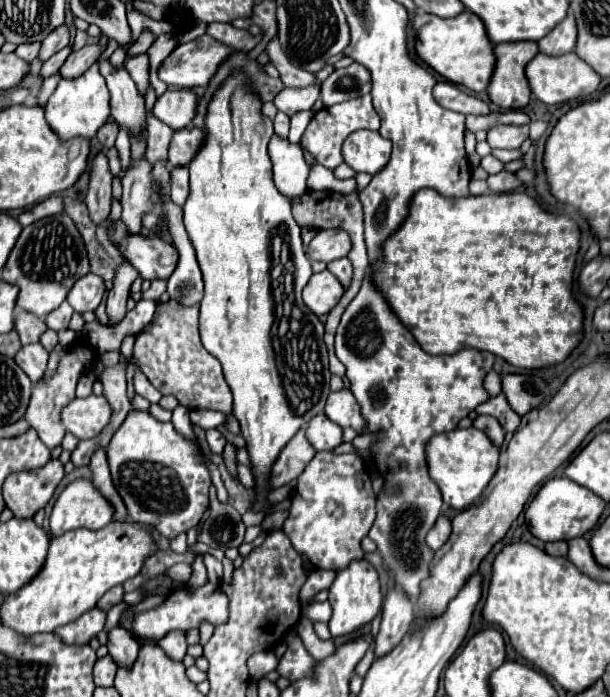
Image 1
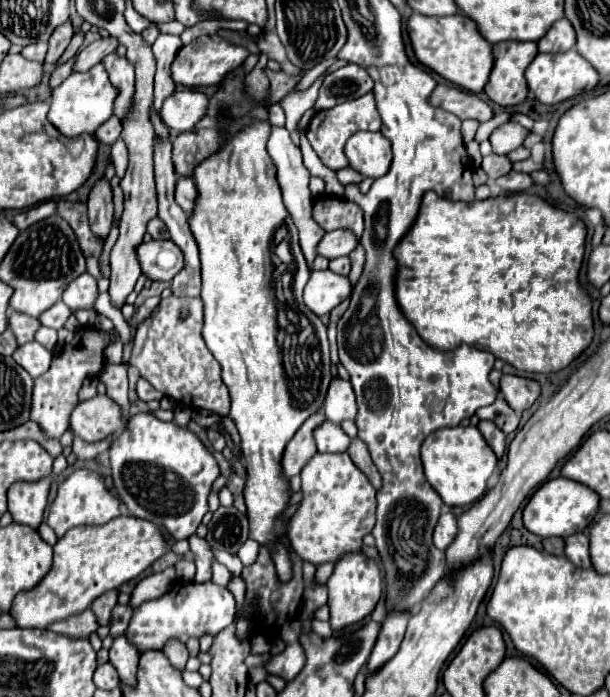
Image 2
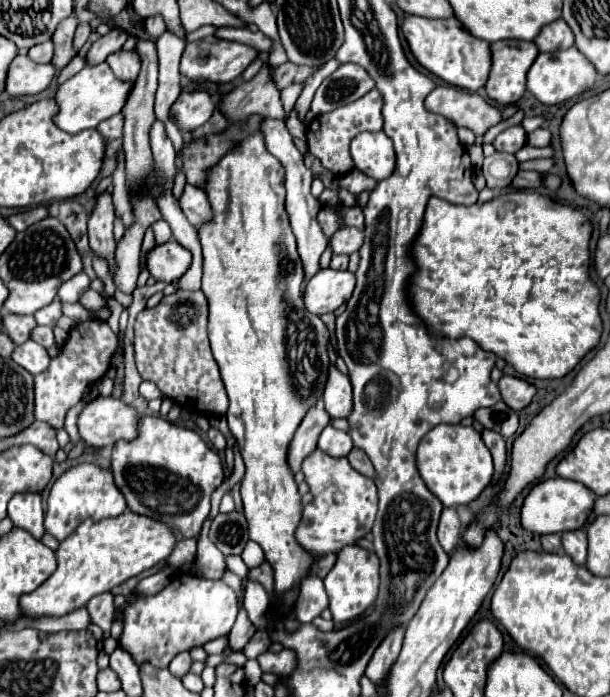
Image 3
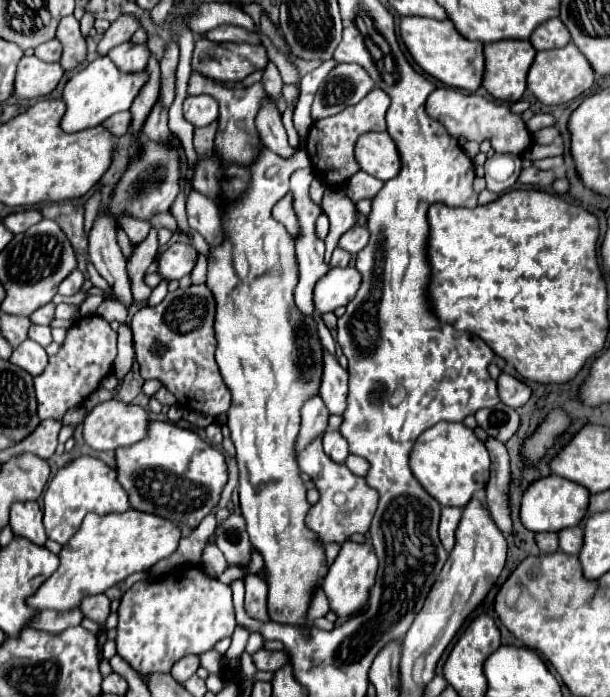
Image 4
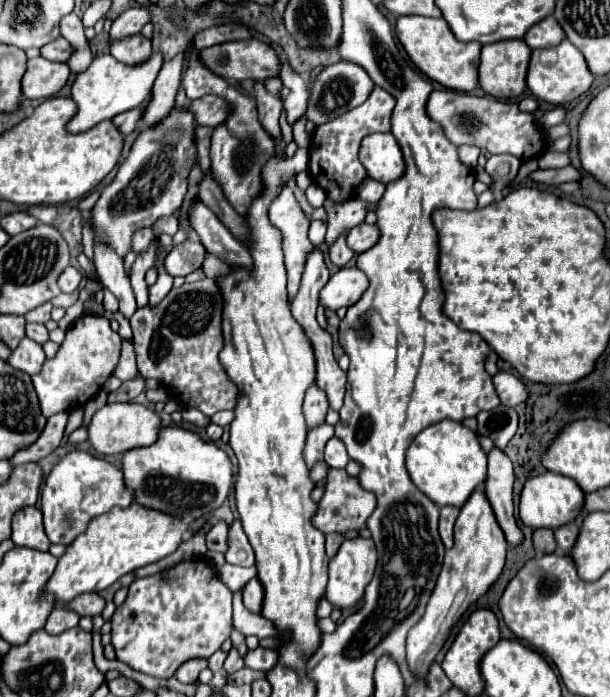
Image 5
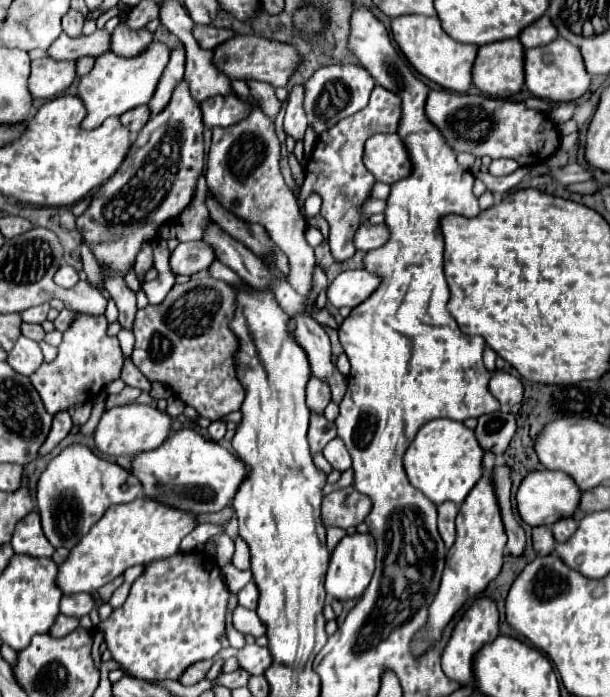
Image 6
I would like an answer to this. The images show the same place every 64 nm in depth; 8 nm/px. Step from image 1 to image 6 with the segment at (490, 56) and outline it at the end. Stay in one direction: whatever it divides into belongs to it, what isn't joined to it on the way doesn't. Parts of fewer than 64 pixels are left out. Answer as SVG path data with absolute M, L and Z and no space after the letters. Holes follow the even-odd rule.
M418 14L398 16L392 20L392 36L398 42L404 56L410 60L410 64L428 80L452 92L468 92L472 88L472 68L478 50L474 44L460 44L452 40L444 32L438 18L428 18Z

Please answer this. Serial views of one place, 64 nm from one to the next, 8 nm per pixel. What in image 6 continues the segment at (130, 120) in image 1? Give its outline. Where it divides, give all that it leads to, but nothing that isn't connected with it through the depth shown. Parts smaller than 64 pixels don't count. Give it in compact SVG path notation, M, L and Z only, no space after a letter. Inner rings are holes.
M116 26L116 30L112 32L112 52L116 52L118 56L138 56L150 42L152 34L146 28L128 30L124 26Z

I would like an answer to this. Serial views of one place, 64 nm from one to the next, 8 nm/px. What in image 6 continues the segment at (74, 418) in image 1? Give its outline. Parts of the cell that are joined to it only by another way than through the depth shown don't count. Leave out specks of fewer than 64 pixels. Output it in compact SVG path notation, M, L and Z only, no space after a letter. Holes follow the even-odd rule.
M126 404L126 406L114 406L110 410L104 410L94 430L94 442L96 448L104 454L134 456L138 452L158 448L168 434L170 434L170 416L166 412L160 412L158 408L144 404Z

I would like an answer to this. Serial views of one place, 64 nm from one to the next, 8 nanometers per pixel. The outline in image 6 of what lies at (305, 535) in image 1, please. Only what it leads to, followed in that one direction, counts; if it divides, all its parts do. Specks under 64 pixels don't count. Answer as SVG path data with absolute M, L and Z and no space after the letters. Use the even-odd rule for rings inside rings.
M310 416L310 430L308 430L308 444L310 444L310 452L318 454L324 450L324 446L336 438L336 426L332 422L328 422L324 416ZM352 486L334 490L322 500L322 524L326 528L356 528L372 510L370 506L372 500L368 500L368 496L360 496Z

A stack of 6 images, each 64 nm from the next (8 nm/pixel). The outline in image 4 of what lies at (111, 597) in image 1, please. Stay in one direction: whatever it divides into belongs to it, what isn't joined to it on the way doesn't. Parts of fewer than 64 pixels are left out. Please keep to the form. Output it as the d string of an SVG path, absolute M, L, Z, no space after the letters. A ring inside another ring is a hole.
M100 594L100 596L88 596L82 604L80 604L80 610L84 612L86 618L94 620L96 624L100 624L104 628L104 636L106 636L106 618L110 616L110 600L106 594Z

